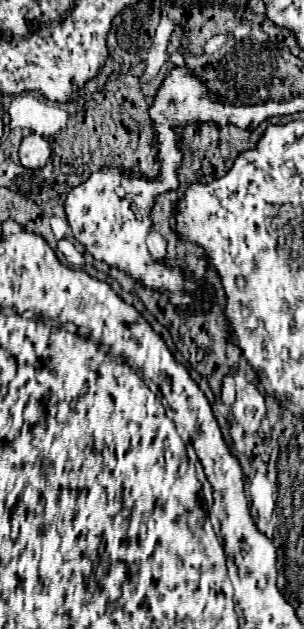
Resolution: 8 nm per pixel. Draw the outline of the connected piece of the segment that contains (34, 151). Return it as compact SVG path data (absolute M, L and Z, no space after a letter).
M30 133L22 139L18 155L20 155L22 167L32 169L32 171L42 169L50 159L50 143L44 137L40 137L36 133Z

